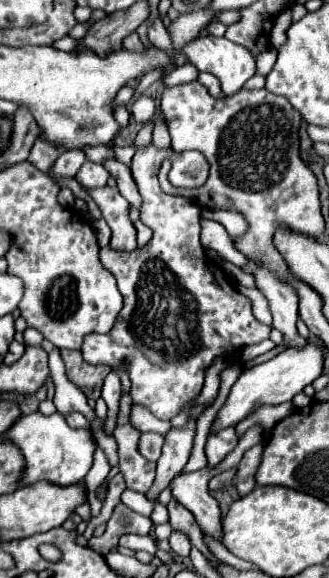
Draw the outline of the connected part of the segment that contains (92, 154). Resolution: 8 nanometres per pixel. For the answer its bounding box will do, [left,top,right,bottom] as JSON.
[85,145,115,163]

